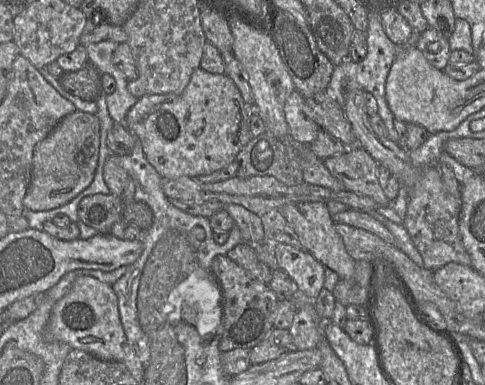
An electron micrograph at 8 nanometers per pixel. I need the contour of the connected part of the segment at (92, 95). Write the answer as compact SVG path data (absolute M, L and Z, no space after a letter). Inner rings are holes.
M87 62L75 71L65 71L59 78L61 86L69 93L85 101L96 101L103 93L102 73L97 67Z

